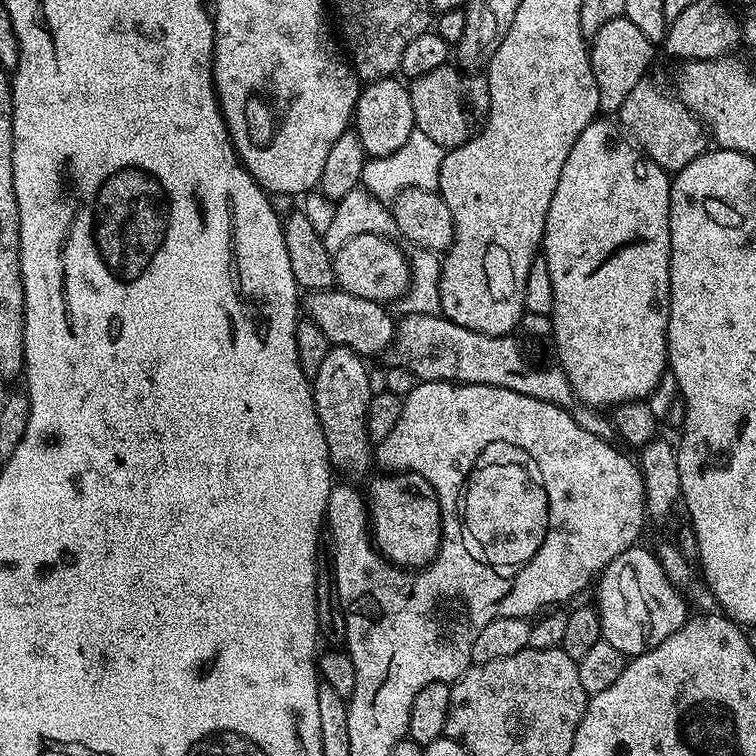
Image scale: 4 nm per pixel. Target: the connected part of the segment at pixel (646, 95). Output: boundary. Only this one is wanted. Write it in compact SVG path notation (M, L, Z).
M651 78L642 79L627 95L618 113L618 123L640 151L669 174L690 166L706 150L706 129L700 119L675 95L667 96L663 86Z

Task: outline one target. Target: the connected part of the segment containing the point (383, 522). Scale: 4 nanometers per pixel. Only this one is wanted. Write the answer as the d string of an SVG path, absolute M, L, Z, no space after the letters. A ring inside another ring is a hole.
M416 472L380 475L384 476L378 477L366 491L373 541L388 563L405 570L422 570L432 563L440 549L442 522L434 486Z

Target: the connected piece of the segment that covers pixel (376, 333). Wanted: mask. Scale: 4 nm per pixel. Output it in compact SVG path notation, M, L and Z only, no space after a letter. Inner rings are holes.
M339 287L330 288L326 292L310 292L306 296L306 316L313 320L326 334L329 345L337 348L349 348L359 356L379 357L387 352L396 334L397 321L387 312L385 305L378 300L358 298L358 294L350 294Z

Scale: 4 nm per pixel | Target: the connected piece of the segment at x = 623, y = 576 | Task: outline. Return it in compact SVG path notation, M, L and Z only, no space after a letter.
M633 546L614 558L599 573L594 607L600 615L600 635L625 658L640 656L647 648L670 638L690 619L685 593L672 585L655 551Z

